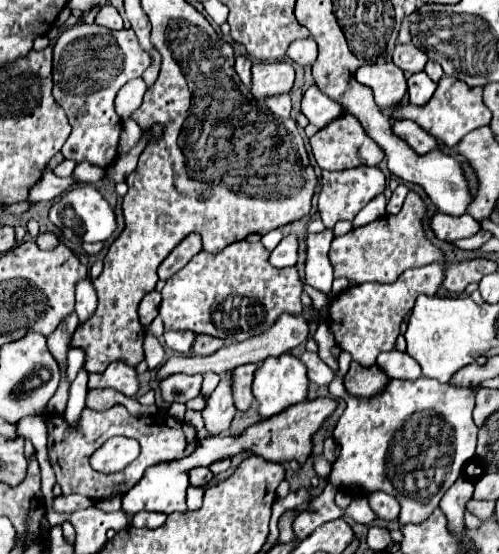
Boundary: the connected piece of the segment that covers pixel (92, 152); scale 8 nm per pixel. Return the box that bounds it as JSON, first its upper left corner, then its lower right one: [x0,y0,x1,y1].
[53,23,151,167]

